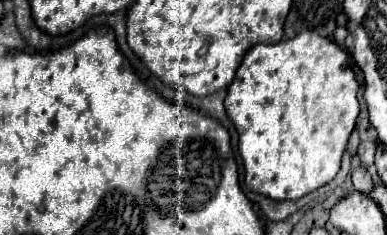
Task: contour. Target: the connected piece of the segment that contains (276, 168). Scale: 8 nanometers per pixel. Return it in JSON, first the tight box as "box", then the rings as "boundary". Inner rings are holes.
{"box":[224,32,360,200],"boundary":[[[300,32],[296,34],[294,38],[290,40],[282,40],[278,44],[256,44],[250,48],[250,52],[244,56],[244,62],[242,66],[238,68],[236,72],[236,80],[230,84],[228,88],[228,94],[226,94],[226,100],[224,100],[224,106],[226,106],[226,114],[228,118],[234,122],[236,130],[238,130],[238,150],[240,150],[240,156],[242,156],[242,164],[244,164],[244,174],[246,174],[246,186],[252,190],[252,192],[258,192],[258,194],[264,194],[272,200],[298,200],[306,194],[310,194],[312,190],[328,184],[340,170],[340,160],[342,160],[342,154],[348,146],[348,138],[356,126],[356,118],[360,114],[360,104],[358,104],[358,90],[360,90],[360,84],[356,80],[356,74],[352,70],[352,56],[348,54],[348,50],[340,48],[332,38],[326,38],[326,36],[320,36],[316,32]]]}

